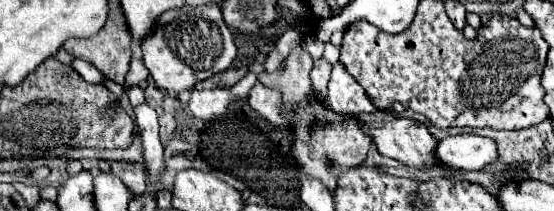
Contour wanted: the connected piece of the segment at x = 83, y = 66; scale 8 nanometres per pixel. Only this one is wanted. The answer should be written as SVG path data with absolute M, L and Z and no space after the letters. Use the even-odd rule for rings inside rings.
M74 58L71 67L73 67L85 81L89 81L89 83L101 83L101 81L105 79L105 77L97 71L97 67L93 67L91 63L82 58Z

